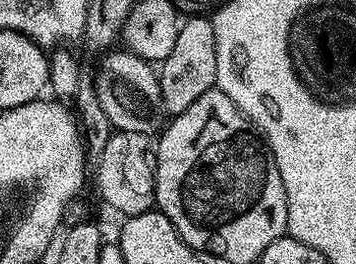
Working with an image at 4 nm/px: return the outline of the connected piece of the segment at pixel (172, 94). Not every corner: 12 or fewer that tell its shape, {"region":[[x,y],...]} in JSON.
{"region":[[213,19],[178,25],[157,69],[162,107],[179,116],[216,85]]}

